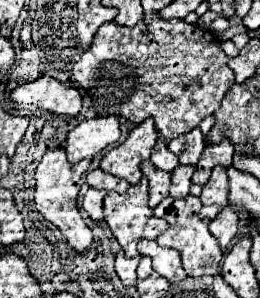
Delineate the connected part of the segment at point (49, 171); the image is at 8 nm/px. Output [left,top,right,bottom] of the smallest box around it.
[35,148,93,254]

